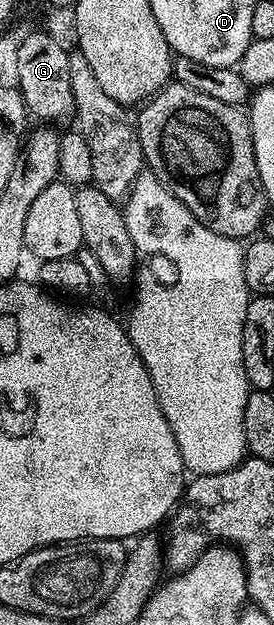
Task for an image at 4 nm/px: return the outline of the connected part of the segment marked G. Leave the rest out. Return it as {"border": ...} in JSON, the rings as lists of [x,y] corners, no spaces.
{"border":[[[33,29],[30,35],[18,49],[18,79],[16,86],[19,88],[22,97],[25,98],[25,109],[30,116],[43,119],[46,124],[53,125],[56,119],[70,118],[73,115],[73,98],[71,97],[71,69],[69,68],[70,52],[53,35],[45,31]]]}

